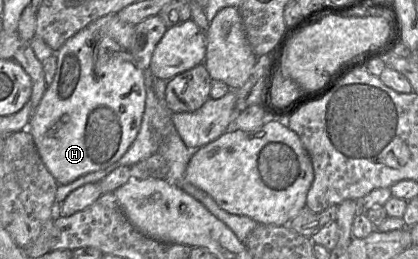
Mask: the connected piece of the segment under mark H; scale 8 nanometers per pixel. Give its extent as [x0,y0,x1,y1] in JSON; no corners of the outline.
[26,27,145,185]

